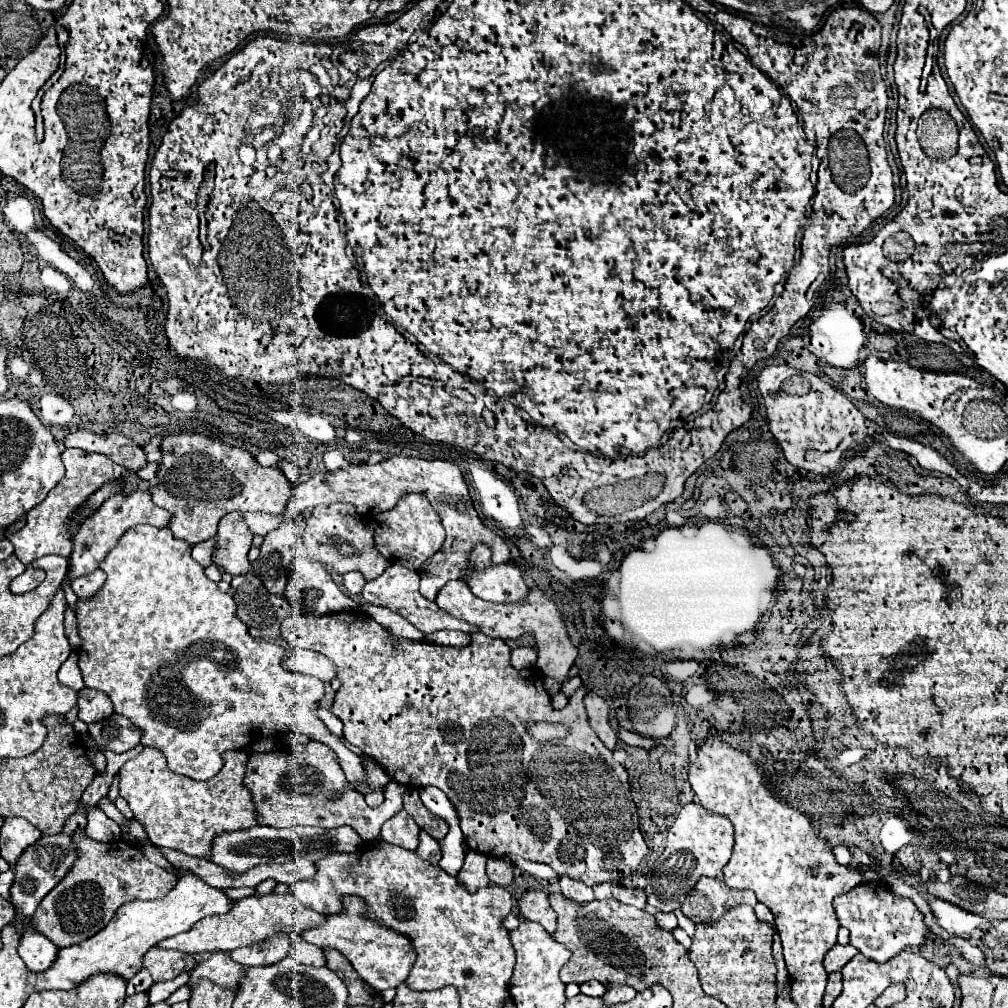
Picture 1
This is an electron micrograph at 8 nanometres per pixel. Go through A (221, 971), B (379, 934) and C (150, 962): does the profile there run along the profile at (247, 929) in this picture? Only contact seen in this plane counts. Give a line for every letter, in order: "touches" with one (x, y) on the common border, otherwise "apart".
A: touches (220, 951)
B: touches (314, 927)
C: touches (175, 949)

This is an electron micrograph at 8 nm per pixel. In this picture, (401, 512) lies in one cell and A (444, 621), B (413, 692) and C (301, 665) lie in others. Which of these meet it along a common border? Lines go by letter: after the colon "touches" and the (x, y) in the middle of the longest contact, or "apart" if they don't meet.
A: touches (405, 566)
B: apart
C: apart

